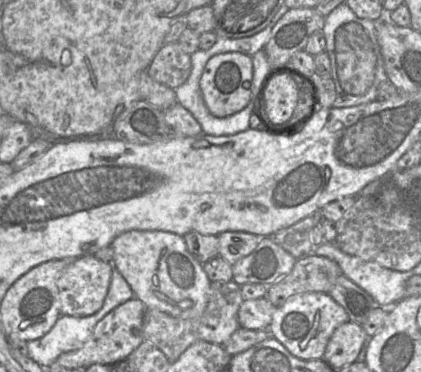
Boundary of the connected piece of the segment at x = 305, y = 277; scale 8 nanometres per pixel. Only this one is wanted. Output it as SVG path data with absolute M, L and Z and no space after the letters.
M312 252L297 259L289 274L268 286L265 297L277 308L297 294L328 293L341 274L335 261Z

